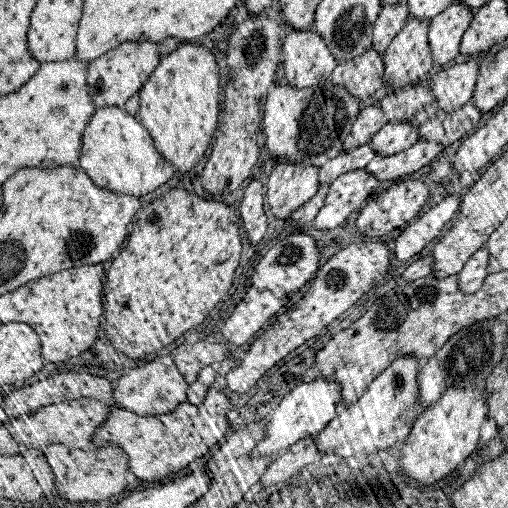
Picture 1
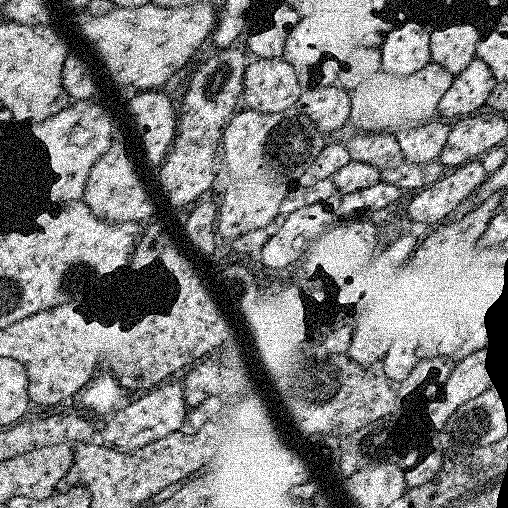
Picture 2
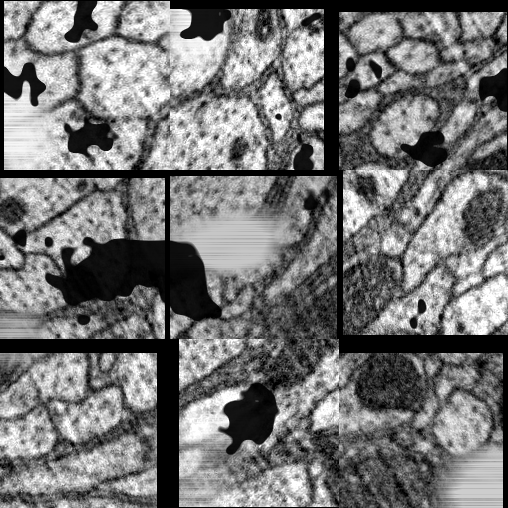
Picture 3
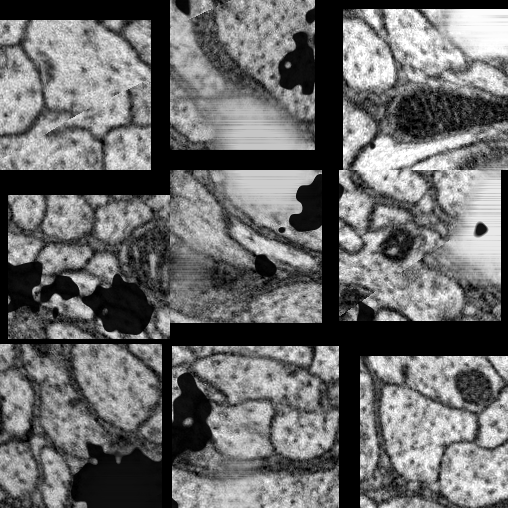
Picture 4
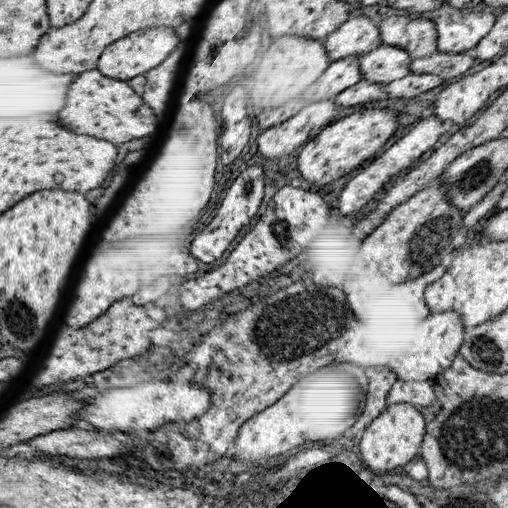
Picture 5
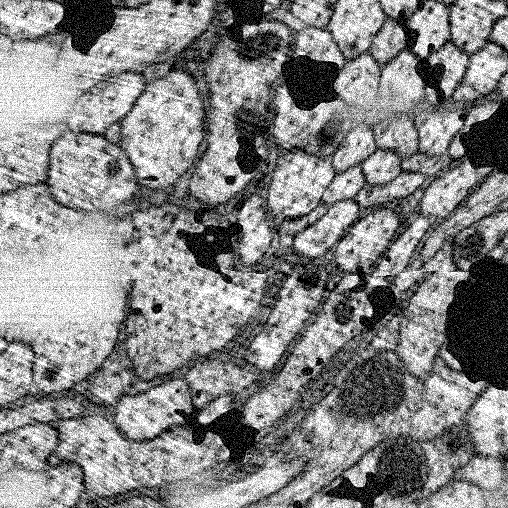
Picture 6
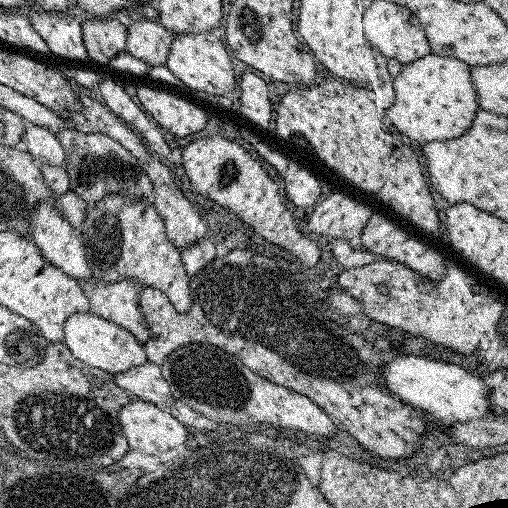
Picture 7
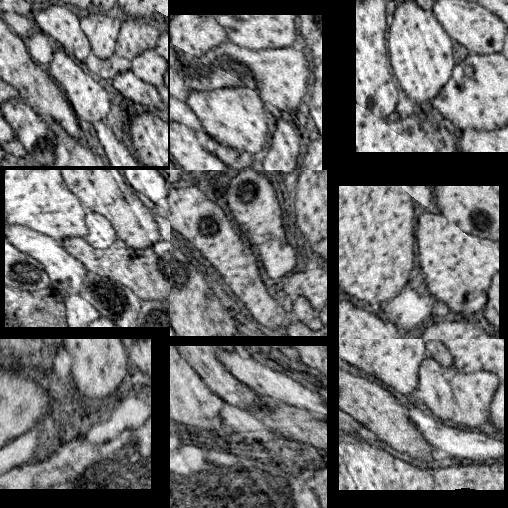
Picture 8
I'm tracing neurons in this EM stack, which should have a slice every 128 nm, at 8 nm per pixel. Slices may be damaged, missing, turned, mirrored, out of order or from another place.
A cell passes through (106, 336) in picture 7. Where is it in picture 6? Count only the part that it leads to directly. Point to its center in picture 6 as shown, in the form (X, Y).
(500, 419)

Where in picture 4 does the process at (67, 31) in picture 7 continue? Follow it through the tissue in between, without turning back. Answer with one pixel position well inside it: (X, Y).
(17, 253)

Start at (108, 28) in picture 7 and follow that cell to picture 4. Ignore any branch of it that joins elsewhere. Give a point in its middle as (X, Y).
(55, 259)

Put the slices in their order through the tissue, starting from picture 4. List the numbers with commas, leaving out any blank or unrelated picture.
4, 1, 2, 8, 6, 5, 3, 7

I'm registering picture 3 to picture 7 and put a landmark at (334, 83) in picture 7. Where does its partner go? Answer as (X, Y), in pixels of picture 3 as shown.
(202, 94)

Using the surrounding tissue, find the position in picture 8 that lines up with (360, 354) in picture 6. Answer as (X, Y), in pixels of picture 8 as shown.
(187, 257)

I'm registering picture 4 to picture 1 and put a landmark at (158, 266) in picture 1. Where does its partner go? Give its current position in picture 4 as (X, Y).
(286, 5)

